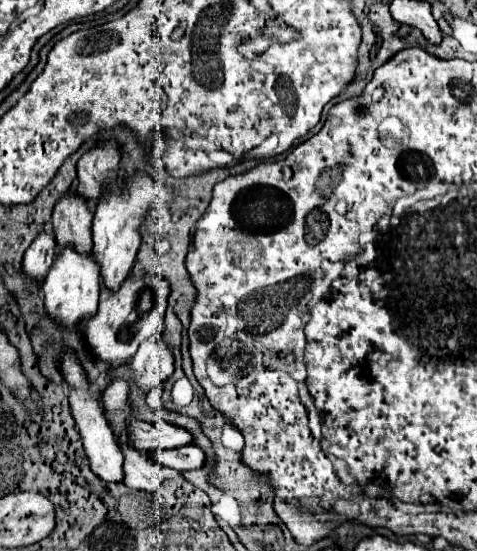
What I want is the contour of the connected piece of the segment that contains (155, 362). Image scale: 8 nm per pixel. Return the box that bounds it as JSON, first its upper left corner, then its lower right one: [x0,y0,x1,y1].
[131,334,173,396]

